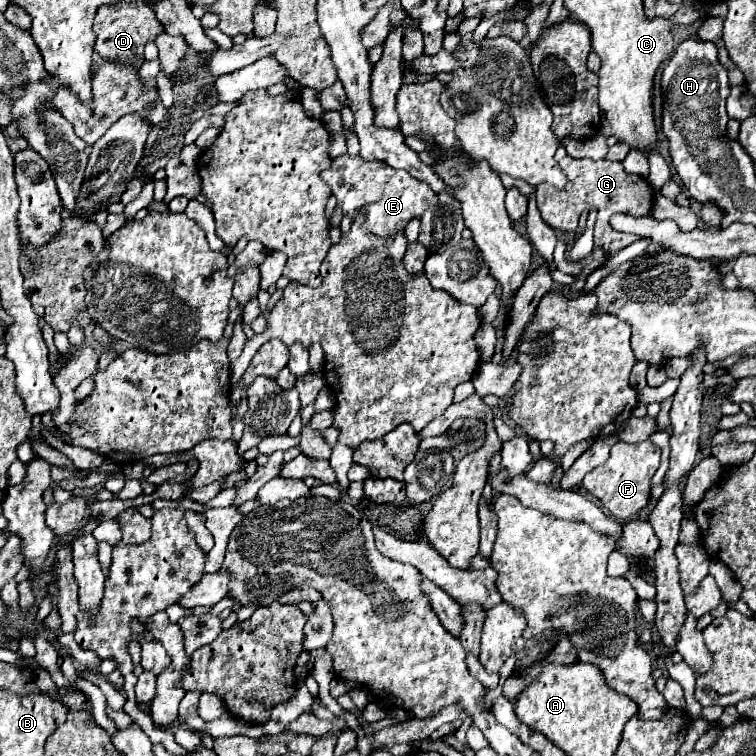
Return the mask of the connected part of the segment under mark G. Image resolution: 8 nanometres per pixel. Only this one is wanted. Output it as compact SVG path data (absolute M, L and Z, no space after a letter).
M566 156L564 160L560 160L560 168L562 172L568 176L568 182L562 190L556 190L548 184L540 184L536 188L536 204L538 210L542 214L542 220L552 226L552 228L560 228L562 226L578 226L578 218L582 212L596 208L598 210L596 223L594 226L594 248L602 248L604 254L608 258L612 258L614 254L618 254L622 248L626 248L632 242L638 242L636 234L618 234L610 228L608 218L614 212L620 210L624 214L632 214L632 216L644 216L652 212L652 202L654 202L654 190L652 186L636 174L628 174L622 168L622 162L610 162L610 160L574 160L570 156Z

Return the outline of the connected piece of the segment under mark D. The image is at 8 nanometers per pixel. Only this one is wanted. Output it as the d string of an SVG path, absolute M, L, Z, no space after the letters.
M112 4L100 6L94 18L94 34L96 34L96 54L100 54L108 62L130 62L138 64L144 56L144 46L156 40L164 32L162 22L158 22L156 12L148 4Z

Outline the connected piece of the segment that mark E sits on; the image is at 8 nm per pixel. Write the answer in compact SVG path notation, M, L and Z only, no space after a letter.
M346 152L332 158L330 166L322 170L320 176L330 186L332 196L336 198L336 208L352 220L356 220L364 210L364 228L372 234L378 234L380 238L390 238L392 234L402 232L410 220L420 218L428 206L436 204L438 198L428 184L418 182L408 172L384 166L384 162L376 160L364 162L360 154L350 156Z

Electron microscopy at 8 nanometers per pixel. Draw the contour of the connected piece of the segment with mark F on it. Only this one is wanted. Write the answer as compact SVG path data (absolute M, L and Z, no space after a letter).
M616 442L606 464L588 473L581 485L612 514L616 520L632 520L650 500L650 478L660 466L660 448L652 442Z

